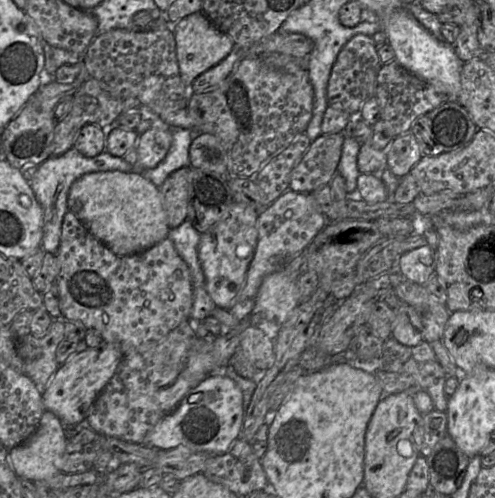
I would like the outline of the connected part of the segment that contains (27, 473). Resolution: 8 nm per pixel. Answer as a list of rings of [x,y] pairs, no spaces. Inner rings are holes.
[[[45,411],[35,433],[22,444],[8,449],[10,463],[19,478],[39,481],[60,473],[56,460],[66,448],[66,427],[59,417]]]

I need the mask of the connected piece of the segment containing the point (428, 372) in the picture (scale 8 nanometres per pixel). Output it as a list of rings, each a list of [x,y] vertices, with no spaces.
[[[390,336],[383,342],[381,358],[384,370],[412,376],[431,396],[435,410],[447,410],[449,398],[444,393],[444,386],[448,376],[431,344],[422,341],[417,346],[406,346]]]

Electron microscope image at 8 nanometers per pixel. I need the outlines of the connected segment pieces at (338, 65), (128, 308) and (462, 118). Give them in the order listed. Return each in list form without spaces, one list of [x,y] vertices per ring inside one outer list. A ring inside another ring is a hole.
[[[363,34],[353,36],[341,49],[332,67],[327,86],[328,105],[343,109],[352,116],[357,115],[362,104],[374,96],[381,65],[377,45],[372,38]]]
[[[68,210],[63,218],[57,258],[60,271],[56,283],[64,322],[79,322],[86,329],[98,330],[103,341],[118,345],[123,355],[143,343],[161,339],[183,321],[191,318],[193,305],[191,273],[168,237],[144,252],[118,256],[96,239],[76,215]]]
[[[447,99],[418,117],[410,132],[415,136],[421,153],[434,156],[465,147],[477,129],[467,110],[455,99]]]

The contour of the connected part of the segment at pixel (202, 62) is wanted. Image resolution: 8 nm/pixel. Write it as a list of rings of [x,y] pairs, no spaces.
[[[202,11],[186,16],[172,26],[180,76],[189,87],[196,77],[227,57],[235,46],[231,38],[218,30]]]

